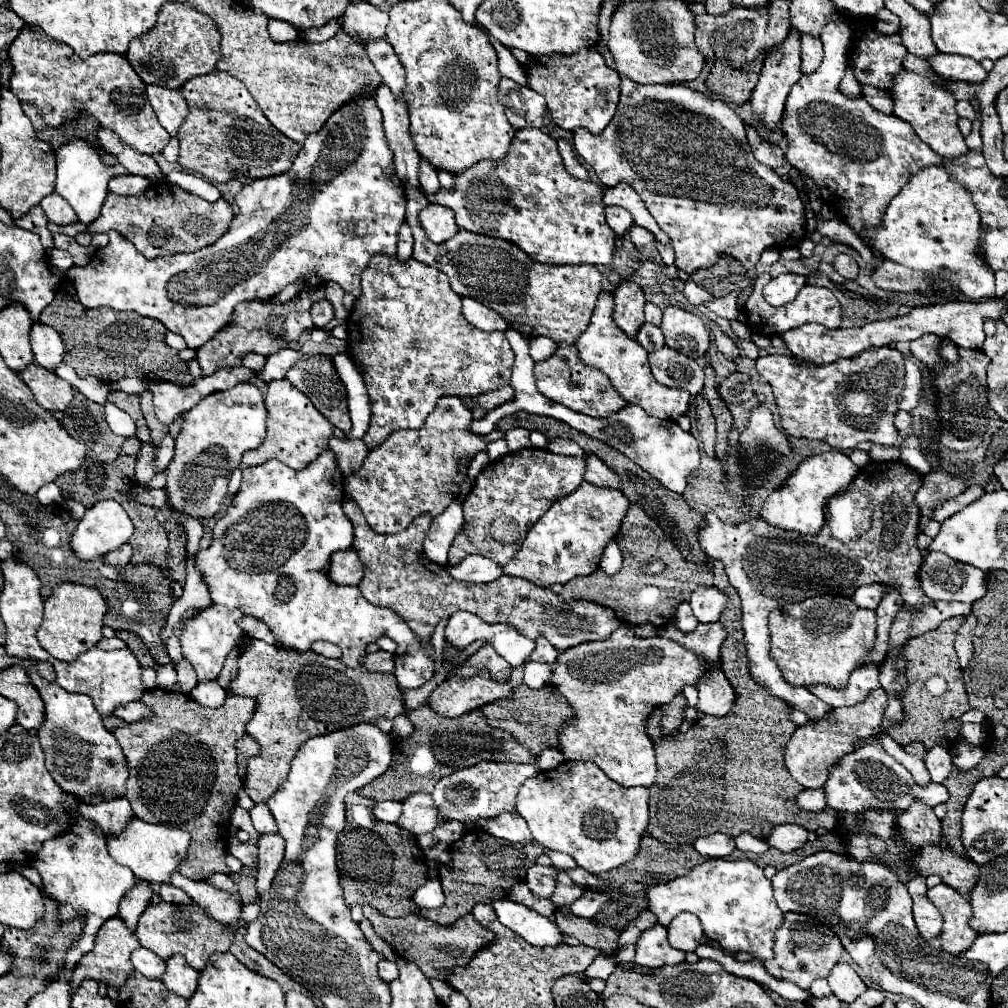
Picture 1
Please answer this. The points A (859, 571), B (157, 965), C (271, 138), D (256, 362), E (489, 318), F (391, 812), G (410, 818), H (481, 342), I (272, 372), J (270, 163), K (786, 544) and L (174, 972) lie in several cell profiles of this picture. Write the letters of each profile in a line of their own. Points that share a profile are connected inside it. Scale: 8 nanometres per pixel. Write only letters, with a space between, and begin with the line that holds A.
A K
B
C J
D
E
F
G
H
I
L

